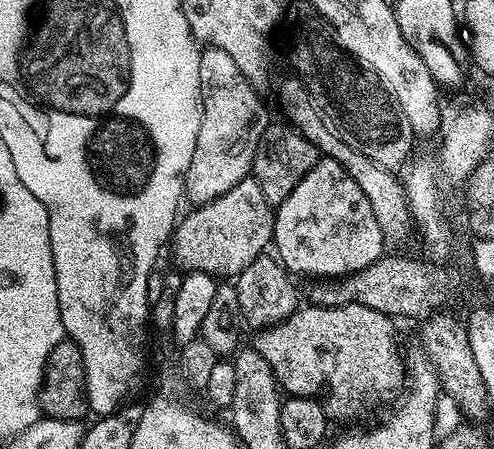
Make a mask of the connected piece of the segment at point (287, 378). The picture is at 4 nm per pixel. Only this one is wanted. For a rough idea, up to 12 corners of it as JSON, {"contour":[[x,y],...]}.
{"contour":[[307,304],[252,347],[354,421],[402,385],[387,313]]}

